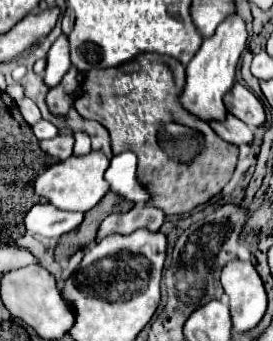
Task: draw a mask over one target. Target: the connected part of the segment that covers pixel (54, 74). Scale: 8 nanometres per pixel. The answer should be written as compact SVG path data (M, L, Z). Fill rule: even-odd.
M60 35L54 45L48 51L46 57L46 73L44 73L44 85L48 89L58 87L62 77L68 73L68 69L72 67L70 63L70 51L68 51L68 41L64 39L64 35Z

